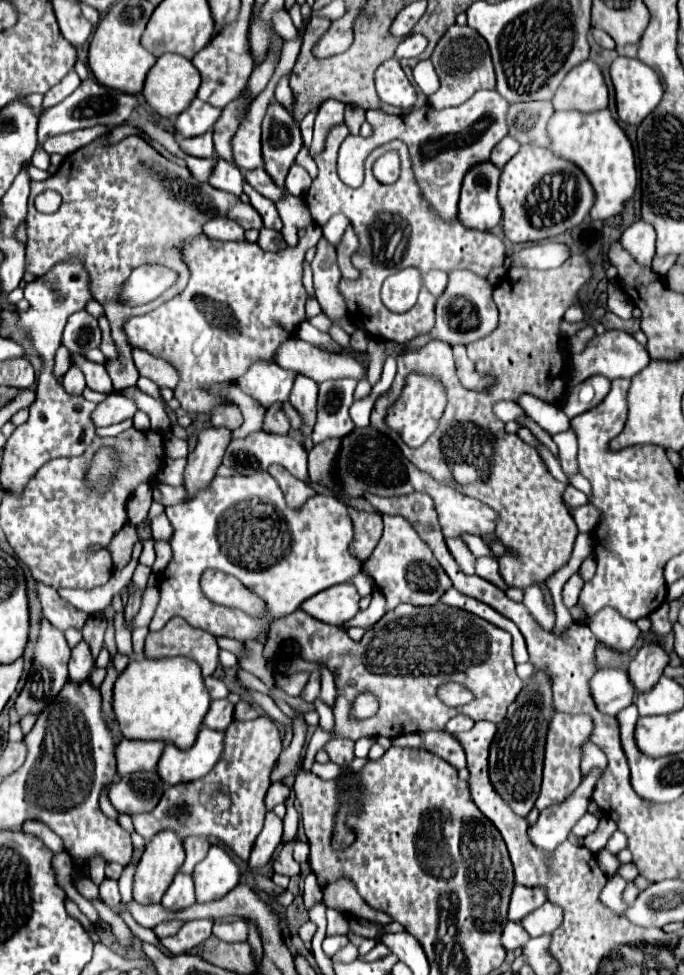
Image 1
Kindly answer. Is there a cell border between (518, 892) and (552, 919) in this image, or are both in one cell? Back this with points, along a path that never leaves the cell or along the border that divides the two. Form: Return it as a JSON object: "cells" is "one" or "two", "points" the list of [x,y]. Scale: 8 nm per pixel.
{"cells":"two","points":[[521,921],[522,918],[524,918],[524,916],[530,915],[532,912],[534,912],[534,910],[541,908],[547,901]]}

